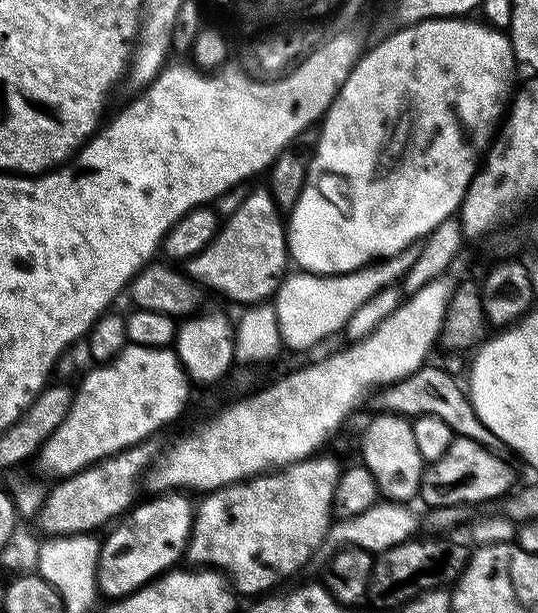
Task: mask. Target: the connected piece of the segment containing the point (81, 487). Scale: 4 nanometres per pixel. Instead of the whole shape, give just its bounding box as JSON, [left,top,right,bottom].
[38,439,157,534]

